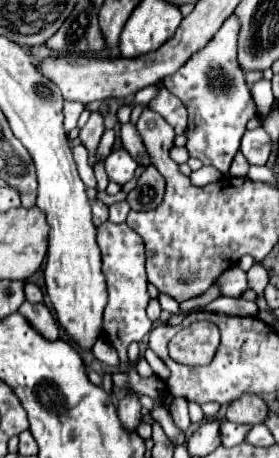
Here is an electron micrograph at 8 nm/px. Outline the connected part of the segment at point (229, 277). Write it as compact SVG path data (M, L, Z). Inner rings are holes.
M239 266L229 268L229 270L217 280L217 284L221 286L223 294L227 294L227 296L241 296L245 290L249 290L249 286L247 286L247 276L245 276L245 272L243 272Z

